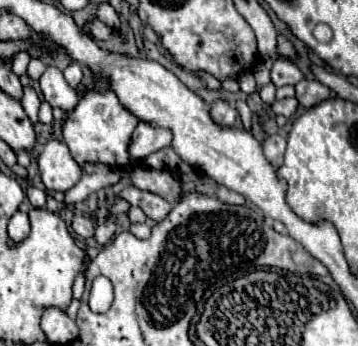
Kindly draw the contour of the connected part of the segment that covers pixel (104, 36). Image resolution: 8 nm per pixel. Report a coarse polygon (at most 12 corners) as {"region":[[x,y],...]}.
{"region":[[99,19],[89,23],[89,33],[97,41],[109,41],[113,29]]}

